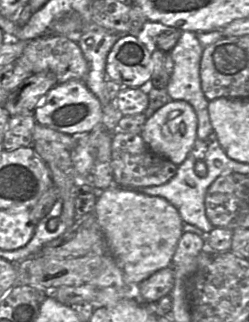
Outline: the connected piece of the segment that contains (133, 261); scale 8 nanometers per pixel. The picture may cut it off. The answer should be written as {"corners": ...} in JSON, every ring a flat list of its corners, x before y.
{"corners":[[112,185,99,190,94,214,107,251,122,270,124,281,131,287,136,287,156,271,173,266,172,258,183,233,184,222,178,210,166,199]]}

